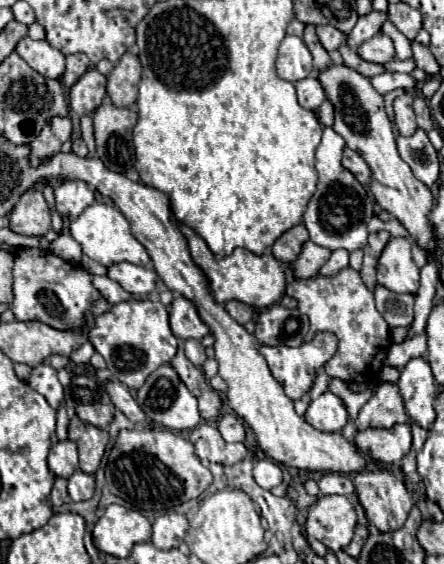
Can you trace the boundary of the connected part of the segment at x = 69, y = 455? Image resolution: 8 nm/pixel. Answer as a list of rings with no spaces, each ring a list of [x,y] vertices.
[[[60,441],[50,449],[48,455],[48,467],[56,477],[68,479],[76,467],[78,467],[78,453],[76,453],[76,443],[72,441]]]

